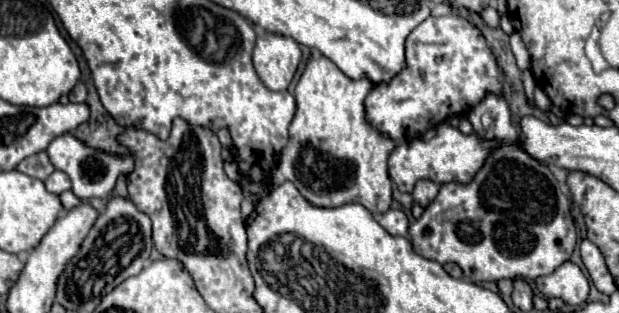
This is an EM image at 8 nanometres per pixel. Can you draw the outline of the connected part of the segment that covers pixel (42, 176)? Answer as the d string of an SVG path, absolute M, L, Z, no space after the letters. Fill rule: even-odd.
M38 152L38 154L22 160L18 164L18 170L24 172L24 174L28 174L28 176L32 176L32 178L38 178L38 180L46 180L54 172L54 168L52 168L46 152Z

